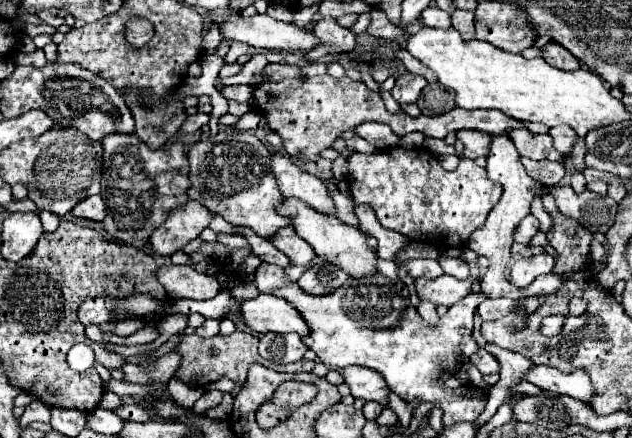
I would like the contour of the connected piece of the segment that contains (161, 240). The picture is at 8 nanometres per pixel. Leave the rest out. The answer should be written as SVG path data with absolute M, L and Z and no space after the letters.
M187 201L187 205L171 209L165 223L153 231L149 245L157 255L171 255L183 249L183 245L191 239L199 237L199 233L209 225L209 221L209 209L205 209L197 201Z

